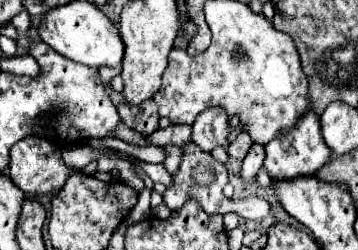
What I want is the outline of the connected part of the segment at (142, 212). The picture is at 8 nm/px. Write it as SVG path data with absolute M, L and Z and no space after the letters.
M144 188L138 195L138 203L129 213L128 217L124 220L124 225L126 227L144 221L151 216L151 200L152 189Z

